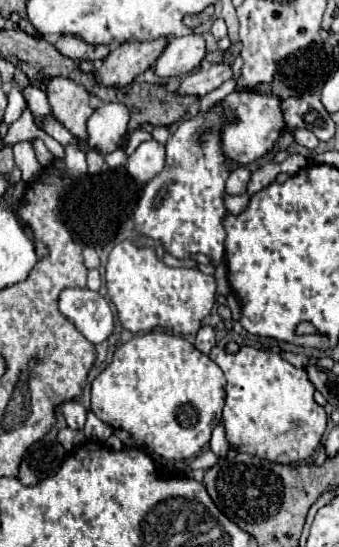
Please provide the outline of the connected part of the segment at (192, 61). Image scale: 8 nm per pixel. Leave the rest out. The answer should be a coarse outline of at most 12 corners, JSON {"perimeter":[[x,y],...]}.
{"perimeter":[[202,35],[174,37],[154,65],[158,77],[186,75],[206,55]]}

